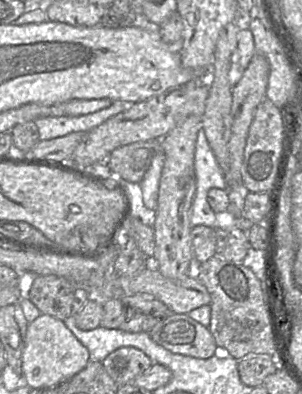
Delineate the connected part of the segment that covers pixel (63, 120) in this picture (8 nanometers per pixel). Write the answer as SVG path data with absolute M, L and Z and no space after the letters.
M122 101L92 114L81 116L41 117L34 120L39 130L39 141L58 138L72 132L88 133L109 118L125 111L130 105Z

